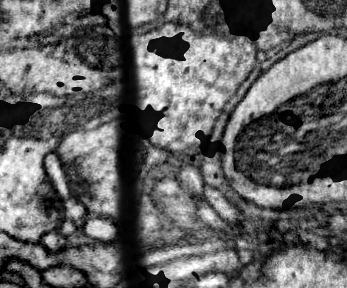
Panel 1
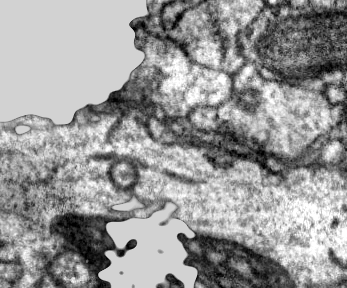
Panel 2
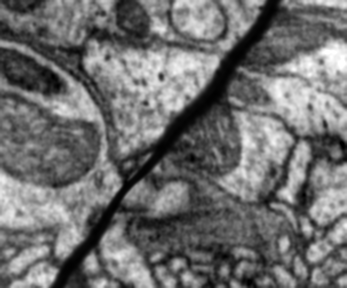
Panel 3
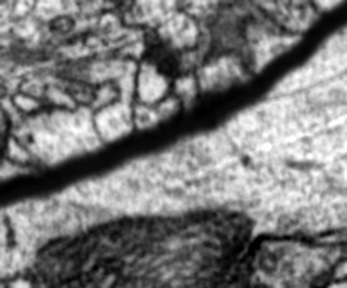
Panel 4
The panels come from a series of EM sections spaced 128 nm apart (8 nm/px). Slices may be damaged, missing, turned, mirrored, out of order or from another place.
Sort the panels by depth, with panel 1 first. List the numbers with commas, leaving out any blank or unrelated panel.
1, 3, 2, 4

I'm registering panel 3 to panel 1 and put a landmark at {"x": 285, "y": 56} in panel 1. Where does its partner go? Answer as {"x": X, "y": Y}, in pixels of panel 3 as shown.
{"x": 54, "y": 63}

